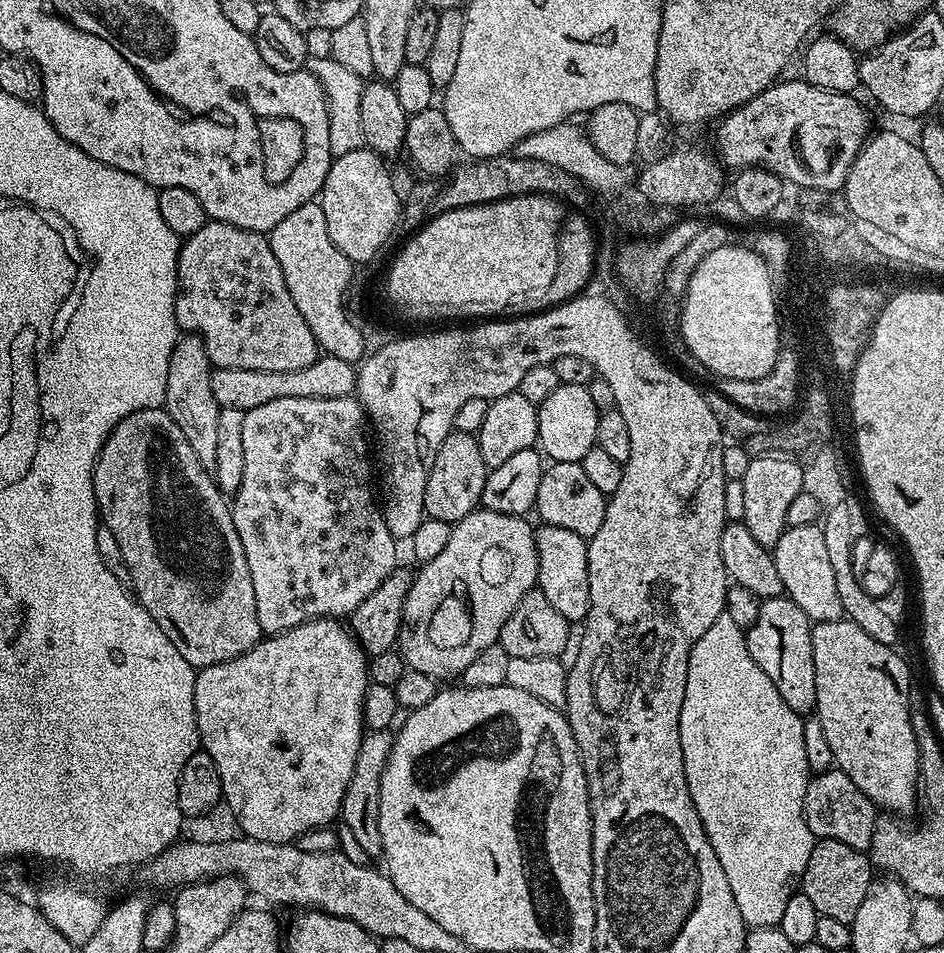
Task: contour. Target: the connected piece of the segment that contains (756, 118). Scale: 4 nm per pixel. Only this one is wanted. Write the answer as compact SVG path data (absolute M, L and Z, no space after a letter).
M802 78L781 79L762 94L750 98L715 125L715 155L725 169L767 168L783 181L798 186L817 188L820 191L839 193L843 189L854 158L869 139L868 112L847 92L827 92L818 86L810 86Z

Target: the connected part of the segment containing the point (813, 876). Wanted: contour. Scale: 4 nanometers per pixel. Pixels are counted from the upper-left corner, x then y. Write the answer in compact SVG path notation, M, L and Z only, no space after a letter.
M817 840L814 850L810 850L810 862L806 862L806 870L802 873L802 893L819 915L838 918L838 922L851 925L873 879L874 865L865 853L846 846L846 842Z

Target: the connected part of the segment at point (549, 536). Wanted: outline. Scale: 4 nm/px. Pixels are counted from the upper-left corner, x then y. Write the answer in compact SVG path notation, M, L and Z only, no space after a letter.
M541 523L535 529L538 550L538 590L569 622L583 622L590 610L590 578L588 577L588 540L564 530L562 526Z

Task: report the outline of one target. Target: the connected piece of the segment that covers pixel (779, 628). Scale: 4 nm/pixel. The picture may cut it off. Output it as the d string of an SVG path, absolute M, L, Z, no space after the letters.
M783 595L763 601L758 622L746 632L748 649L754 662L758 662L766 678L774 682L778 694L782 694L782 702L786 702L790 710L801 714L811 713L816 707L812 626L813 621L806 614L802 614L802 610L798 610L793 600Z

